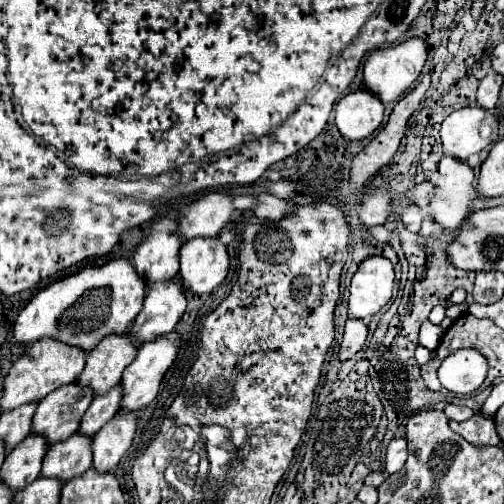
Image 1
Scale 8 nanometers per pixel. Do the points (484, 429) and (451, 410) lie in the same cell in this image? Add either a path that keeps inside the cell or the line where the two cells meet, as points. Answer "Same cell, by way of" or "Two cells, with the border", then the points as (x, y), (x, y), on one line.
Two cells, with the border (449, 420), (459, 422), (467, 421), (468, 419), (471, 419), (477, 412)

